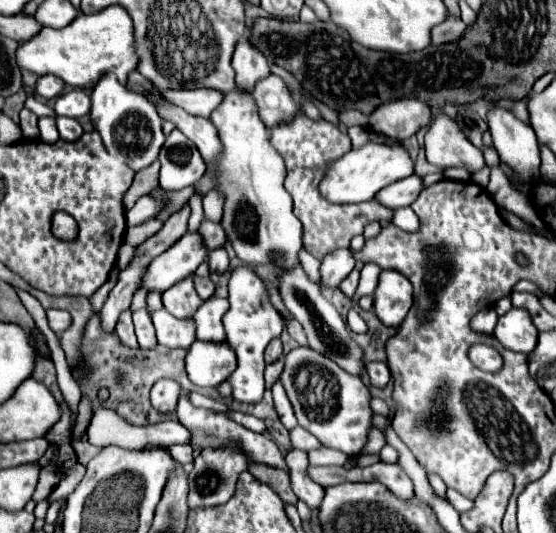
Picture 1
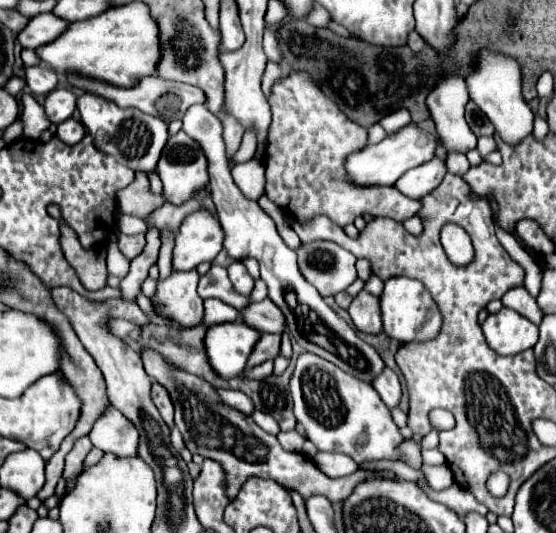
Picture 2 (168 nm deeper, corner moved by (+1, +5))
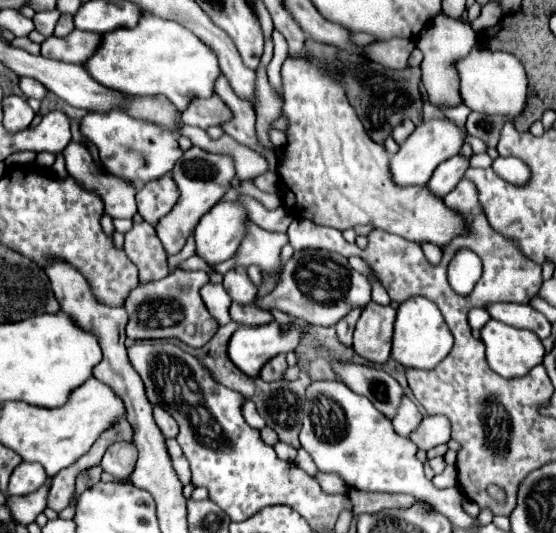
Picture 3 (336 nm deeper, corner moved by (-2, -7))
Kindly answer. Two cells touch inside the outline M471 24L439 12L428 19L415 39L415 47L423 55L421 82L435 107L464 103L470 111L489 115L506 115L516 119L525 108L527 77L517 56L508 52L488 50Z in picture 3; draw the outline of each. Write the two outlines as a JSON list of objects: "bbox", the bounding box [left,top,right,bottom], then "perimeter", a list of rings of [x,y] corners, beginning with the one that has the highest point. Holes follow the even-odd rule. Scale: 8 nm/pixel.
[{"bbox":[415,11,479,107],"perimeter":[[[441,11],[428,19],[426,26],[415,39],[415,47],[420,49],[423,55],[421,82],[428,92],[429,102],[435,107],[442,107],[442,105],[449,107],[463,103],[459,94],[459,78],[454,63],[468,56],[472,45],[479,37],[470,25],[461,19],[445,16]]]},{"bbox":[454,37,527,119],"perimeter":[[[478,37],[468,56],[454,63],[459,78],[459,94],[470,111],[489,115],[506,115],[516,119],[525,108],[527,77],[517,56],[508,52],[488,50]]]}]

